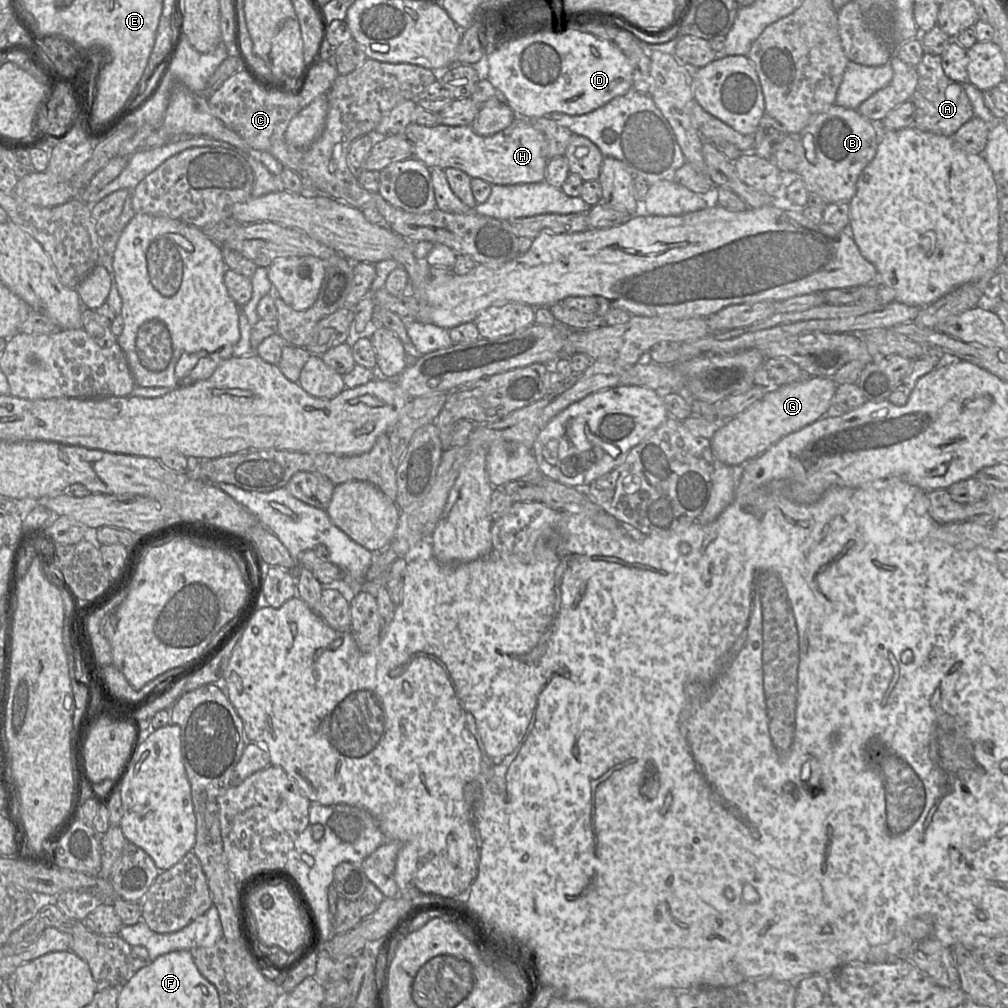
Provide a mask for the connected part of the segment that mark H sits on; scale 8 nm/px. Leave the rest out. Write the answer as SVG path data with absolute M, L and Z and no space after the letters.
M516 117L504 130L491 136L477 134L471 126L448 126L439 124L436 126L422 126L415 123L408 125L404 133L413 147L413 156L423 162L428 168L448 167L460 169L471 178L480 178L491 185L513 185L538 183L545 180L546 165L548 162L548 144L544 134L535 129L529 120Z

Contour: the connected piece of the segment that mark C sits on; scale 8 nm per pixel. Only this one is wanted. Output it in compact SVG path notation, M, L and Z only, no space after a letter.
M320 60L310 71L304 90L300 95L266 91L242 71L230 76L208 97L211 112L228 128L235 131L246 144L258 151L269 151L277 140L284 139L290 121L315 98L327 94L338 77L338 71L328 61Z

